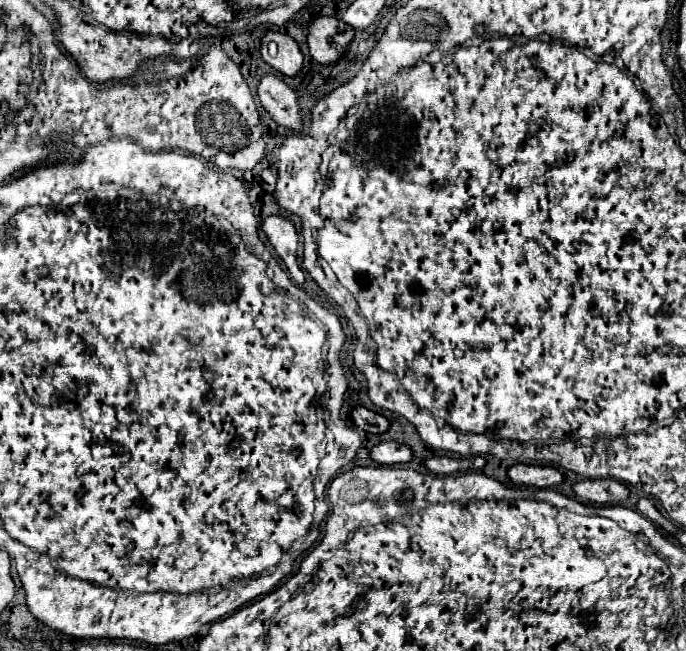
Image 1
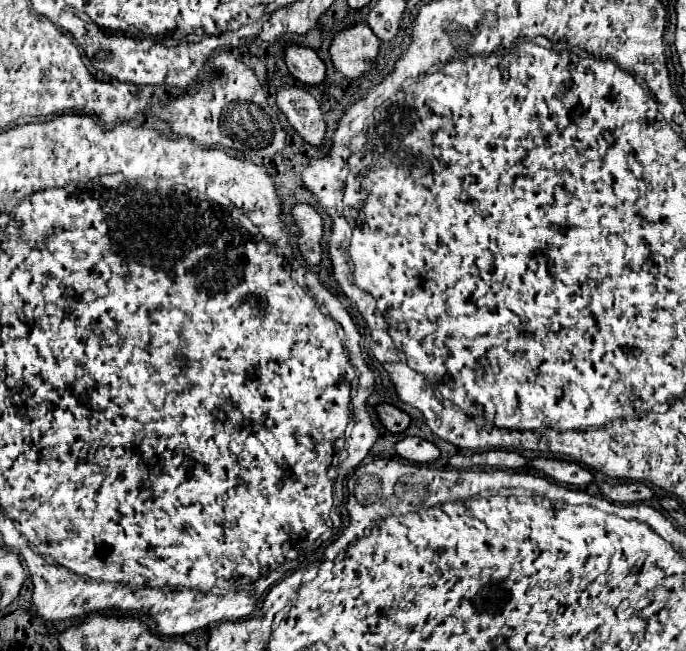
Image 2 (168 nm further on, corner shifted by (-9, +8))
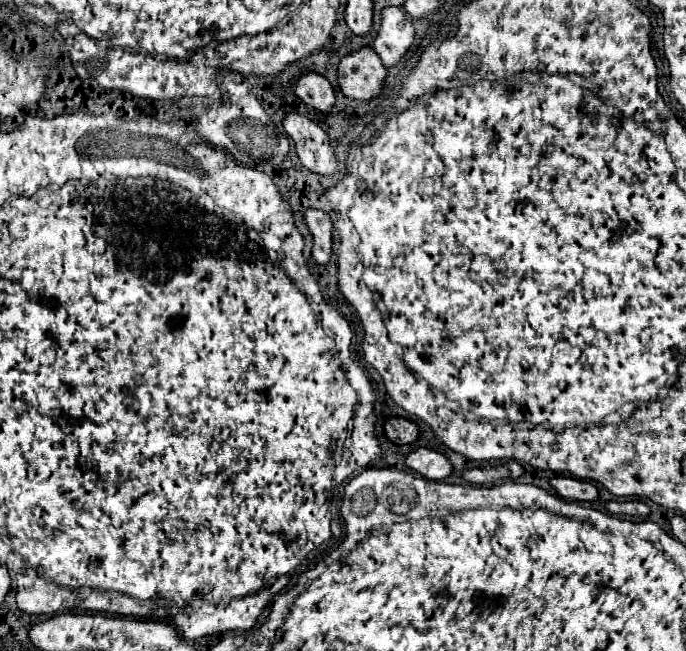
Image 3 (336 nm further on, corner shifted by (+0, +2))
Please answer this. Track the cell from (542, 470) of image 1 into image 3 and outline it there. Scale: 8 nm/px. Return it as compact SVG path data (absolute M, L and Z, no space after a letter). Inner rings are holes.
M556 475L550 479L552 487L558 491L558 495L576 499L576 501L594 501L598 491L590 481L580 481L576 477L566 477L566 475Z

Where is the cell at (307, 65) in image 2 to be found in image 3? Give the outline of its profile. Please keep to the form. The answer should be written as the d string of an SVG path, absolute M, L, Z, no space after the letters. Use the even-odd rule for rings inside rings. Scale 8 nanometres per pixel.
M306 71L296 81L296 95L310 107L328 113L334 105L334 89L330 81L314 71Z

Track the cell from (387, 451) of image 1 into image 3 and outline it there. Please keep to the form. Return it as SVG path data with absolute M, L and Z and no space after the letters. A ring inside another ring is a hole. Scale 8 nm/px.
M418 447L418 449L410 451L406 457L406 465L412 471L420 473L422 477L434 479L434 481L440 481L452 473L450 461L444 455L432 451L432 449L426 449L426 447Z

